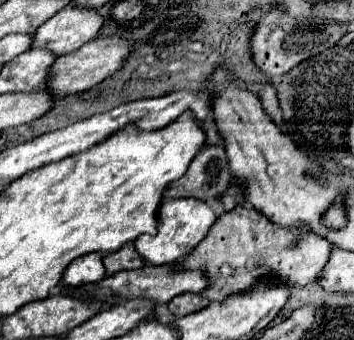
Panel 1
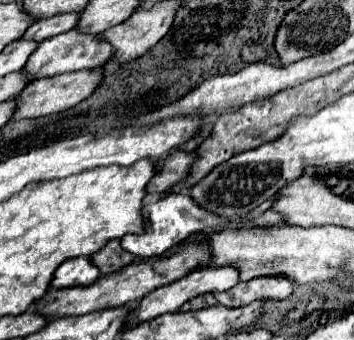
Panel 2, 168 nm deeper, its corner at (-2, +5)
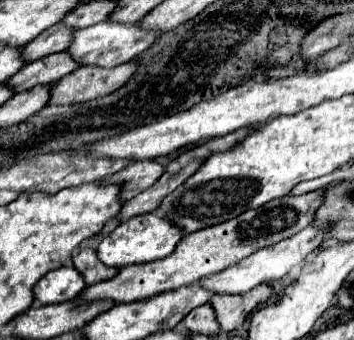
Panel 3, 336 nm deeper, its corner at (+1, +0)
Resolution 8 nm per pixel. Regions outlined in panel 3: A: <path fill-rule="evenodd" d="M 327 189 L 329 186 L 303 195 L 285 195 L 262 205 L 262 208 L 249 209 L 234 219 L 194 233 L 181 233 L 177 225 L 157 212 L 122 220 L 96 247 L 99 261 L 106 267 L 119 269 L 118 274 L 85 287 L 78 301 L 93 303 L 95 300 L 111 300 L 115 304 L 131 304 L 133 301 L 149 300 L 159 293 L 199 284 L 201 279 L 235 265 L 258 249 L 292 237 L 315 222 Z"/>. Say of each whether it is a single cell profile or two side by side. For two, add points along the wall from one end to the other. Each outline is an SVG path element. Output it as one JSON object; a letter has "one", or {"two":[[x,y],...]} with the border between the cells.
{"A":{"two":[[183,234],[173,251],[166,256],[148,262],[126,264],[119,270]]}}

